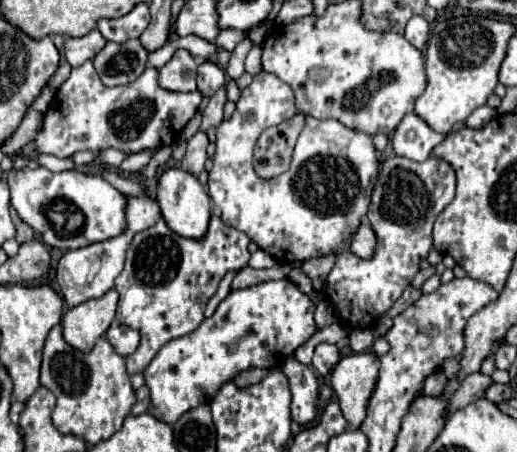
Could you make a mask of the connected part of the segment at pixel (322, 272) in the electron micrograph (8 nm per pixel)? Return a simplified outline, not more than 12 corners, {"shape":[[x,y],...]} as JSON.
{"shape":[[336,256],[306,260],[300,270],[312,280],[314,290],[326,286]]}

